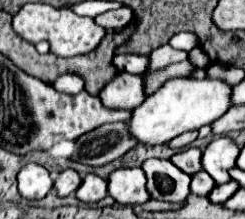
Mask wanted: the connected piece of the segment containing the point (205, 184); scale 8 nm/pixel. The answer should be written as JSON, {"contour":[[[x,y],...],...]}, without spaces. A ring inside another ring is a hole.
{"contour":[[[205,170],[191,176],[191,192],[197,196],[207,196],[209,190],[213,190],[213,186],[215,186],[215,182],[213,182],[213,178],[209,178],[209,174]]]}

